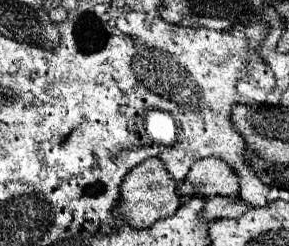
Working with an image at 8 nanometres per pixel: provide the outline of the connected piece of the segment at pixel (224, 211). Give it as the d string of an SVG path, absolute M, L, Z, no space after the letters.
M209 197L205 199L205 209L201 211L201 219L205 223L217 221L217 219L237 219L245 215L249 209L251 207L237 197Z

